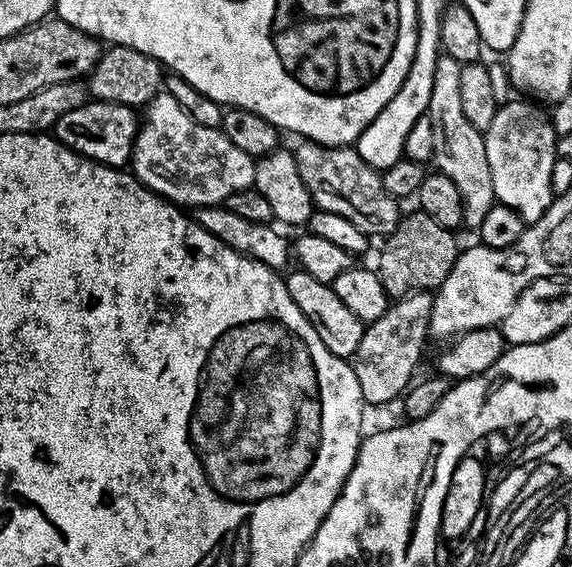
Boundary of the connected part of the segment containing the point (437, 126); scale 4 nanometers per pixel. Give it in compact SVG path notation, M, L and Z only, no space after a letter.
M442 54L434 66L434 75L428 78L428 97L432 120L432 132L436 132L436 148L432 159L437 173L448 176L456 188L460 188L460 196L464 204L462 226L477 232L480 224L484 224L484 216L488 208L496 205L492 188L492 168L488 164L488 152L483 131L472 128L468 116L464 116L464 107L460 101L460 68L461 62L452 60L452 56Z

